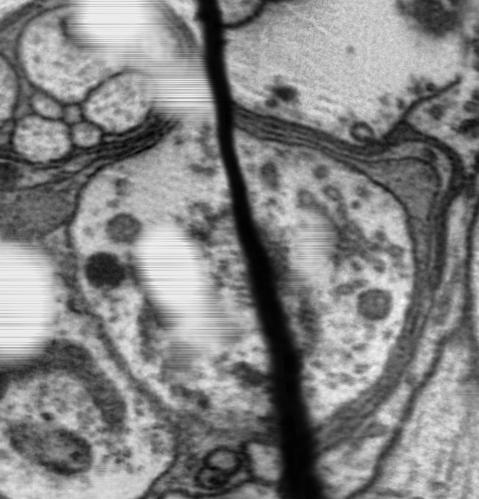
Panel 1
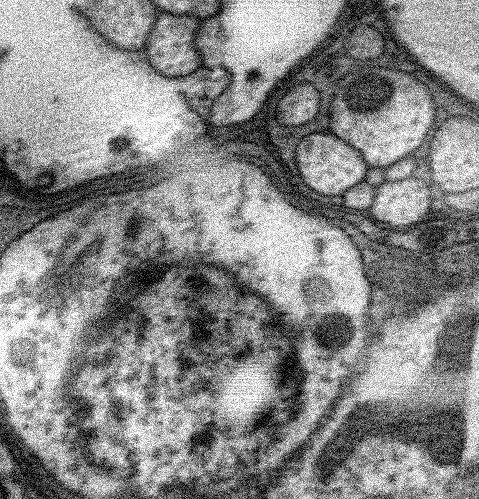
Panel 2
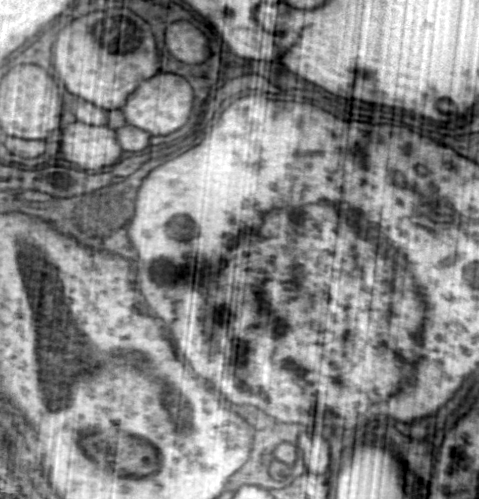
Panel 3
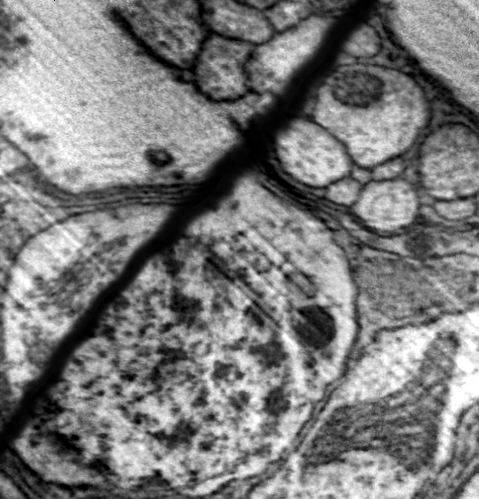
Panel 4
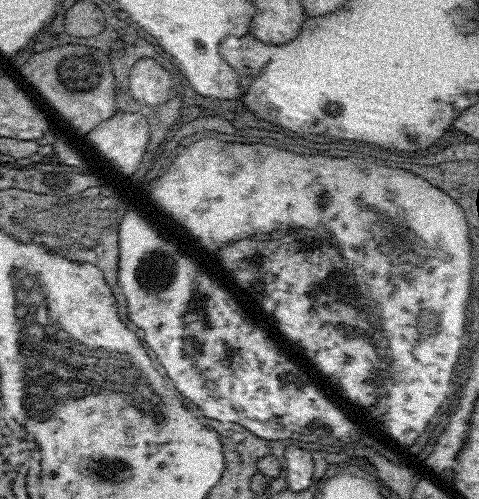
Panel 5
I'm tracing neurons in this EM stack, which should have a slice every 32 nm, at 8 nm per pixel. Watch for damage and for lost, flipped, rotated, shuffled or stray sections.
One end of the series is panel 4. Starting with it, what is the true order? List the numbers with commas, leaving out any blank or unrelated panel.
4, 5, 2, 1, 3

